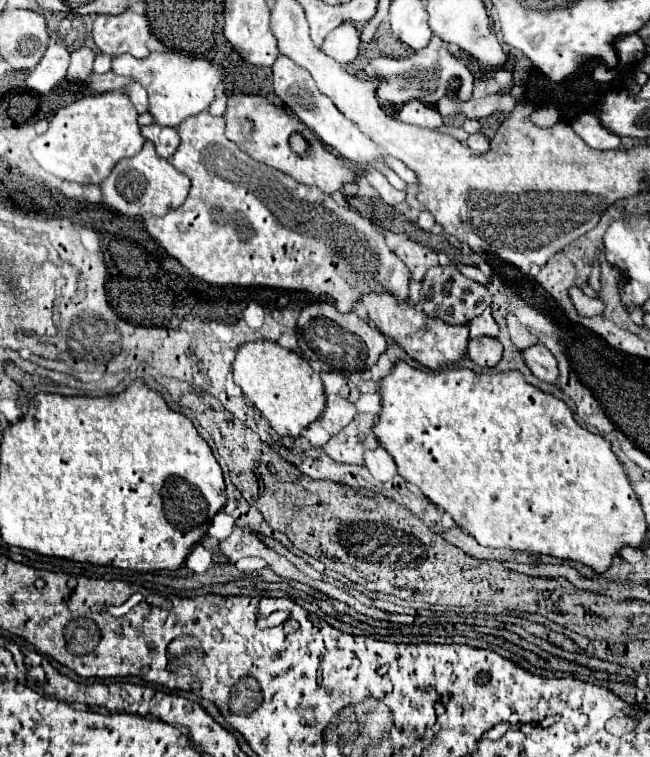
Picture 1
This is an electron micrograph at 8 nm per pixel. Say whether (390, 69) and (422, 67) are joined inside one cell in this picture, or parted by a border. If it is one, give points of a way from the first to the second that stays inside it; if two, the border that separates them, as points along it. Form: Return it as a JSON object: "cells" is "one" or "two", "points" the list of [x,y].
{"cells":"one","points":[[406,67]]}

